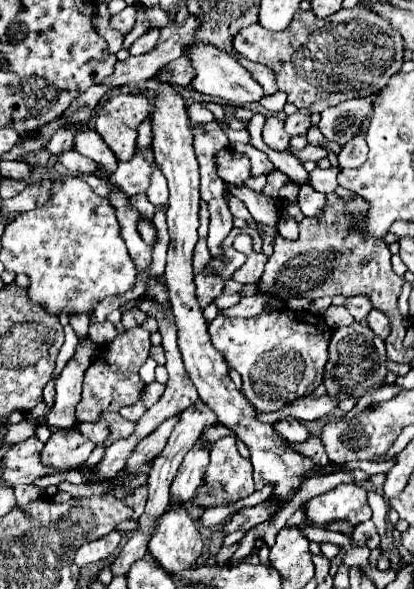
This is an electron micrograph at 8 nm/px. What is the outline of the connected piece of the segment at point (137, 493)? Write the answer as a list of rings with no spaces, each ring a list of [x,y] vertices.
[[[145,485],[145,487],[139,487],[139,489],[135,489],[131,495],[127,495],[125,503],[127,503],[129,507],[133,507],[133,509],[135,509],[135,515],[133,515],[133,519],[137,521],[137,519],[141,517],[143,509],[145,509],[145,503],[147,503],[147,485]]]

